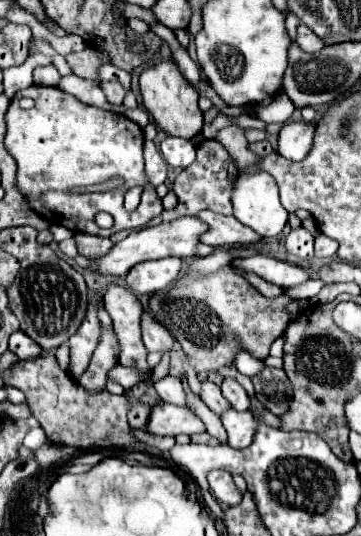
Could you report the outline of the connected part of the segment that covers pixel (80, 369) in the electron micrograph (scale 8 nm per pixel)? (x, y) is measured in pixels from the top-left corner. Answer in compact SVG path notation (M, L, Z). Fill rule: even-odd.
M89 305L85 321L77 329L77 333L69 337L69 347L71 347L69 375L75 381L85 373L85 369L87 369L89 361L91 361L91 355L93 355L93 351L97 347L97 341L99 341L99 319L95 315L95 307Z

